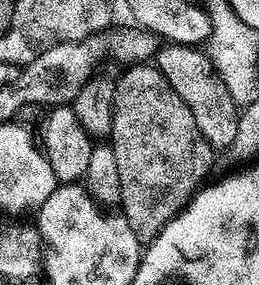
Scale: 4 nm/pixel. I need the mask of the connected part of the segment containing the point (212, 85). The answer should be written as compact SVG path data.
M163 42L152 56L153 66L172 85L172 89L192 109L192 117L196 117L196 125L200 125L200 133L210 142L211 147L234 147L236 129L240 114L239 104L232 101L232 93L228 93L228 85L220 81L220 73L214 67L209 54L205 50L189 43Z

